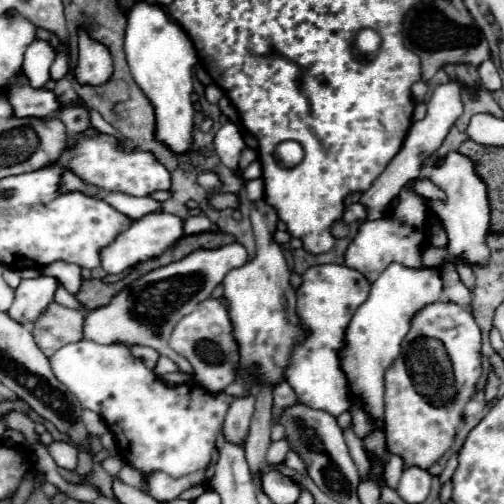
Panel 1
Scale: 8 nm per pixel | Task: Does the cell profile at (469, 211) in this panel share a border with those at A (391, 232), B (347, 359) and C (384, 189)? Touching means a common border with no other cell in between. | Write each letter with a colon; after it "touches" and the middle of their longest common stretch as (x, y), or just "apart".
A: touches (439, 188)
B: touches (431, 266)
C: touches (422, 168)

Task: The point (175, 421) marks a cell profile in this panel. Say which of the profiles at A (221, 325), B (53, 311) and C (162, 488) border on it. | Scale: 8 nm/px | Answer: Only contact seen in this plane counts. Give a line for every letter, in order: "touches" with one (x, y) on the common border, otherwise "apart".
A: touches (206, 389)
B: touches (63, 345)
C: touches (174, 476)

